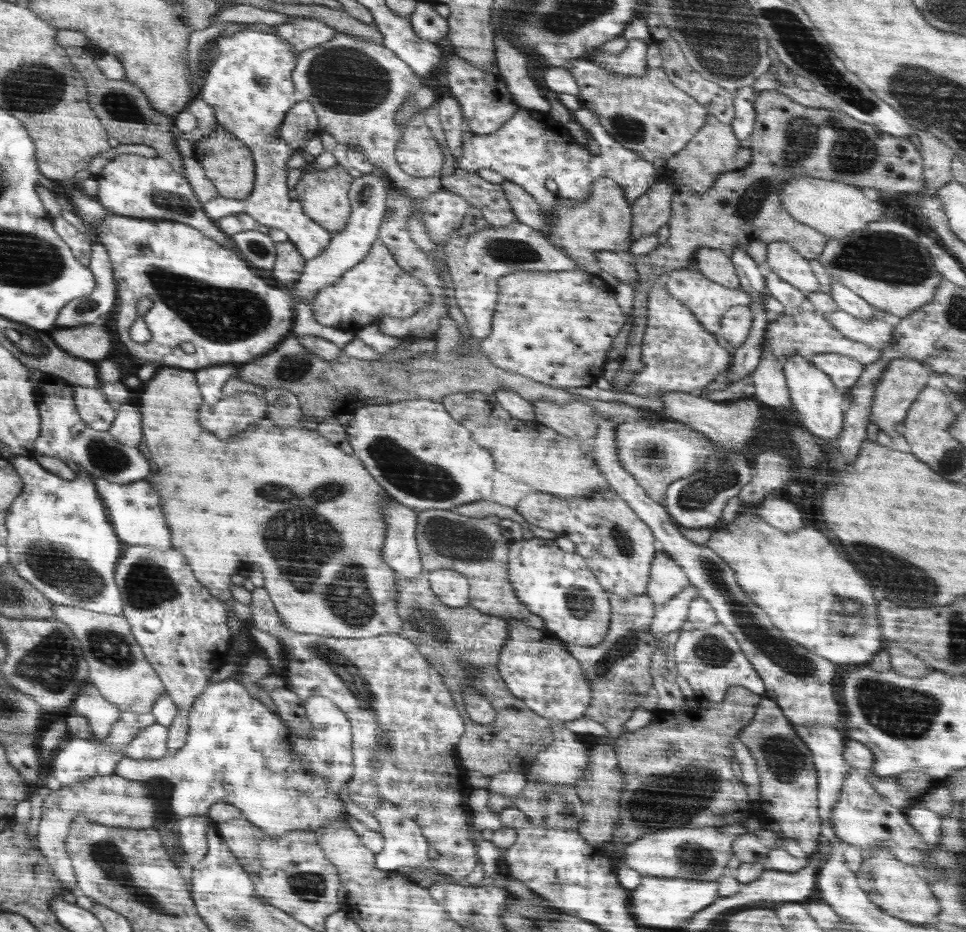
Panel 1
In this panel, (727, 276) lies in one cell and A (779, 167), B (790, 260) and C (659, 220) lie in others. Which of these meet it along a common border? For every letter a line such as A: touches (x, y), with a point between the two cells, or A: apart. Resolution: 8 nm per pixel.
A: touches (710, 247)
B: apart
C: apart

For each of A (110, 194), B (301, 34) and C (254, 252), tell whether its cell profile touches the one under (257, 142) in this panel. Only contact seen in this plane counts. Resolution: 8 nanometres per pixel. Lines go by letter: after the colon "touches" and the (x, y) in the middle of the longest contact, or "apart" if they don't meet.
A: touches (208, 215)
B: touches (285, 41)
C: touches (270, 237)

